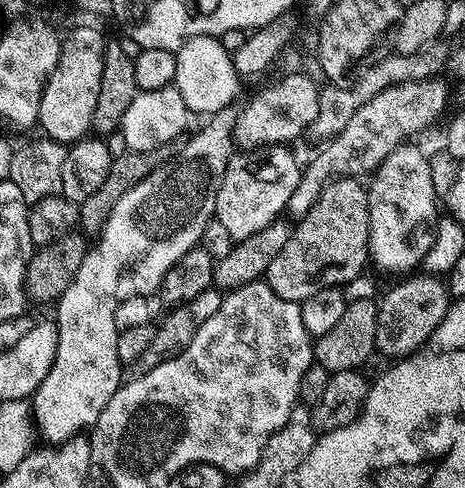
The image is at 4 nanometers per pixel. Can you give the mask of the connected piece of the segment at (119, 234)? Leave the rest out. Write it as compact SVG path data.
M235 105L222 108L207 119L208 122L184 147L180 155L171 162L165 161L156 167L145 179L132 188L115 204L109 218L105 220L94 245L82 260L74 284L62 292L55 303L54 321L58 328L58 350L54 352L54 364L46 372L46 380L38 384L36 393L30 399L31 420L37 435L45 438L45 443L59 444L91 431L92 425L102 416L102 408L110 404L110 396L122 385L118 358L118 338L114 316L118 306L130 297L152 296L159 291L162 280L186 252L201 245L208 223L213 221L218 200L218 188L222 188L228 162L234 153L236 121L241 111Z

